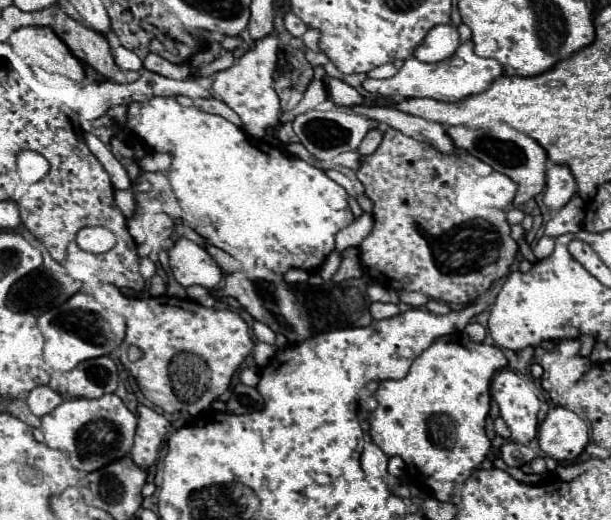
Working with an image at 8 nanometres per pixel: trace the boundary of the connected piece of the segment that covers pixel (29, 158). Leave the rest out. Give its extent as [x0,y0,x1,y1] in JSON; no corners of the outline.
[16,151,50,181]

